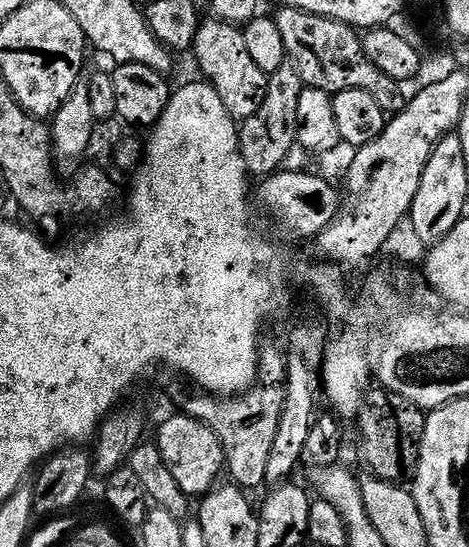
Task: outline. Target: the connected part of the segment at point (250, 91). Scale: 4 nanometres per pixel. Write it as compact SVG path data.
M218 20L210 21L204 21L200 25L193 47L193 54L199 57L199 66L203 69L202 77L215 87L232 118L254 119L267 95L268 75L263 74L261 68L257 68L257 64L253 64L246 50L242 29Z

